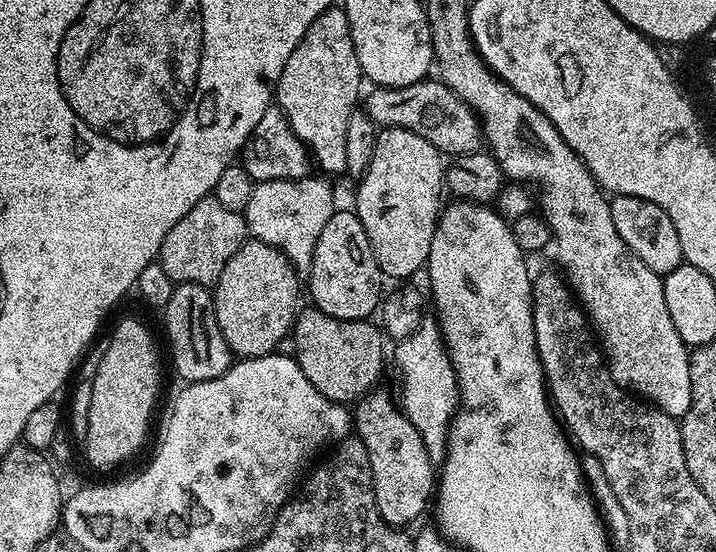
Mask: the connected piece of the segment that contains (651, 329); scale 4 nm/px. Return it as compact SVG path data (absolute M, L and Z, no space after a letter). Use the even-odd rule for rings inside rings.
M595 184L594 190L592 190L592 200L590 200L590 202L592 202L590 208L576 208L576 216L574 216L574 212L568 214L568 210L558 210L558 212L562 212L562 214L554 212L552 217L547 220L551 228L551 239L554 241L556 256L560 259L561 266L564 267L564 270L562 269L563 275L566 277L567 283L574 289L575 299L582 305L591 327L595 329L597 333L599 333L598 331L601 332L601 336L598 336L598 340L602 345L603 351L606 353L606 360L610 365L610 371L613 378L616 379L616 383L623 386L627 391L635 394L637 397L643 398L651 407L660 408L668 416L683 418L690 410L690 402L692 401L690 349L687 344L682 342L682 338L678 338L678 330L674 330L674 321L670 319L670 310L666 310L664 281L657 272L650 270L646 266L646 262L642 262L642 258L638 258L634 255L630 250L630 246L626 246L626 242L622 242L622 238L618 238L618 230L614 230L614 218L612 217L612 206L609 197L605 195L599 184Z

